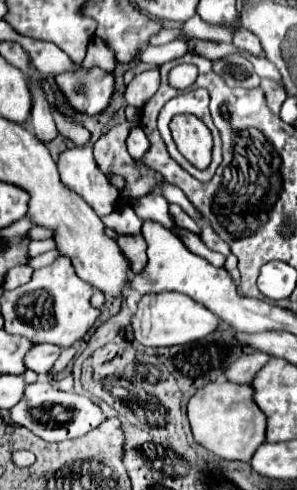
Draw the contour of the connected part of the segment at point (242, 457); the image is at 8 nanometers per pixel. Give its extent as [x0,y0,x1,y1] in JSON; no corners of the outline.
[187,381,267,461]

